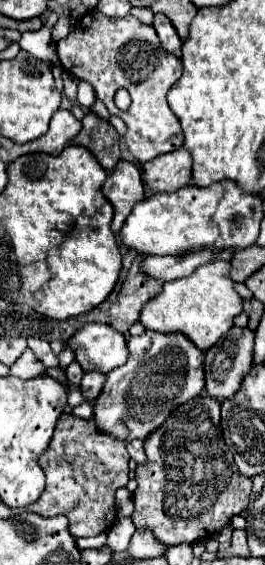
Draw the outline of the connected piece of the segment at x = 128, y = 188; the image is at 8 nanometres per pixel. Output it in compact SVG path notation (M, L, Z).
M120 161L114 169L114 173L108 175L106 183L102 185L102 191L106 195L106 199L112 203L114 207L114 221L112 221L112 231L120 233L126 217L132 213L132 207L138 201L144 201L144 181L142 181L142 173L138 173L138 167L128 163L128 161Z

